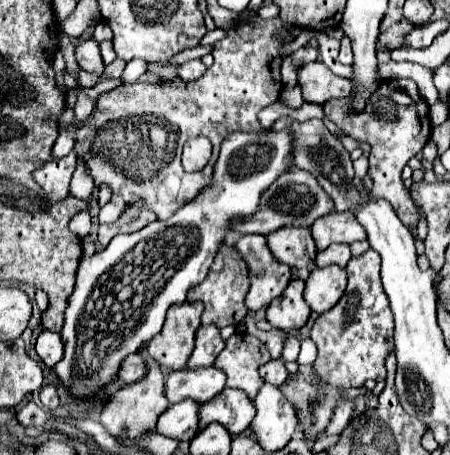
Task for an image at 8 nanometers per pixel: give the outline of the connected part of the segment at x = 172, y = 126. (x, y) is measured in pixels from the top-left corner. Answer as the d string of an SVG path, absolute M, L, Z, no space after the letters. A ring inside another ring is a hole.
M269 19L257 21L257 27L249 27L243 21L237 21L227 33L223 41L217 41L213 45L211 55L215 57L215 63L207 69L207 73L201 79L195 79L191 83L185 83L181 79L169 81L169 83L133 83L133 85L119 85L107 93L101 93L95 101L95 109L89 115L89 119L79 121L69 105L61 111L61 115L55 119L59 129L73 129L75 137L75 155L85 161L87 173L93 177L95 187L107 185L115 195L123 197L127 205L131 203L145 203L157 219L169 219L181 205L189 203L197 195L197 191L205 189L209 185L209 179L213 179L213 167L221 149L221 139L225 135L231 135L233 131L257 131L261 133L263 127L257 119L257 113L275 103L281 93L281 51L279 47L283 41L275 39L273 33L281 27L285 27L281 19ZM205 135L213 143L213 155L209 163L199 173L187 173L181 167L181 149L191 137Z

